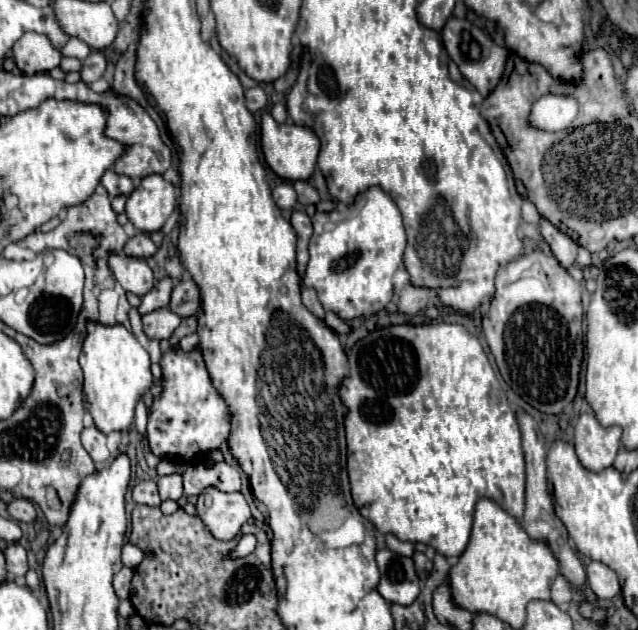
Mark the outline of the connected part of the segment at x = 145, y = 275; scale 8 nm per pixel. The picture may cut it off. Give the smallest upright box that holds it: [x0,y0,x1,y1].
[110,254,154,296]

